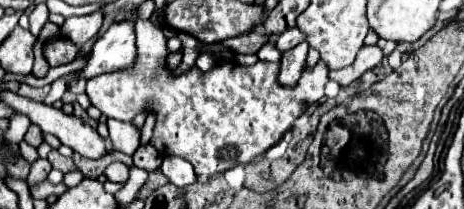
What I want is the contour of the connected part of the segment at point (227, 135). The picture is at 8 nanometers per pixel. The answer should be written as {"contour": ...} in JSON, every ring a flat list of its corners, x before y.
{"contour":[[139,20,137,24,137,46,139,46,139,68,135,72,109,72,99,74,87,82,87,96,91,104,103,112,107,118,131,122,137,114,155,114,155,130,151,136,151,144,163,156,181,156,193,164,197,176,213,176,215,172,225,172,239,164,249,164,253,158,265,154,299,118,305,108,317,102,323,96,323,88,329,80,329,70,323,62,319,62,313,70,301,76,295,88,283,88,277,82,279,64,277,62,257,62,253,66,241,66,237,62,223,62,213,66,209,72,201,72,199,68,191,68,183,74,175,74,167,66,167,38,159,26,151,20]]}

